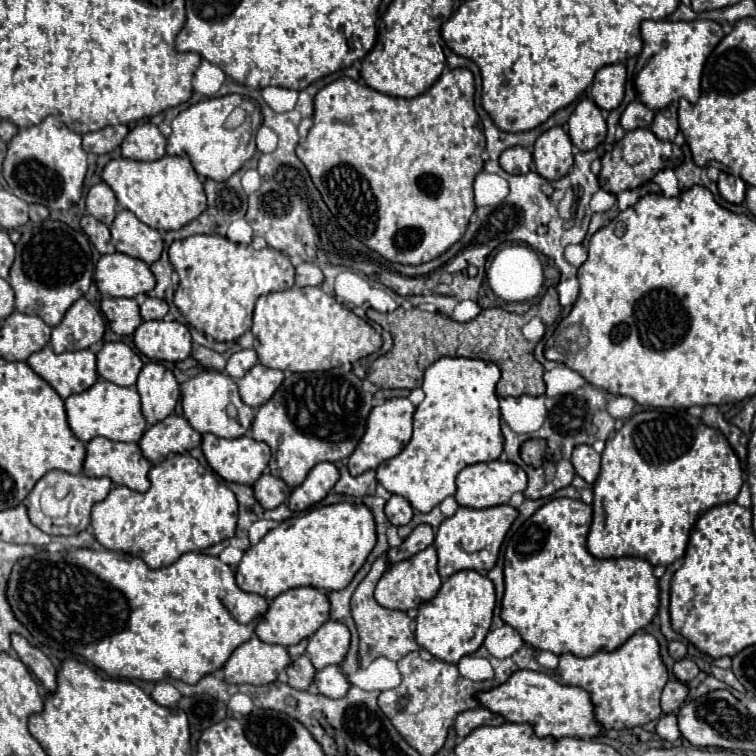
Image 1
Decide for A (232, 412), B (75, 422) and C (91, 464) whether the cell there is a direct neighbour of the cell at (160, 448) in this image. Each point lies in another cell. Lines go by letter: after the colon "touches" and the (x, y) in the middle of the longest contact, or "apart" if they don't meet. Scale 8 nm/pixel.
A: touches (192, 426)
B: touches (142, 435)
C: touches (143, 454)

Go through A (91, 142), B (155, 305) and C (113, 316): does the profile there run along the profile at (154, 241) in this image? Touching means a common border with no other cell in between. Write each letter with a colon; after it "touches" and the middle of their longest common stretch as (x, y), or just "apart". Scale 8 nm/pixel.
A: apart
B: apart
C: apart

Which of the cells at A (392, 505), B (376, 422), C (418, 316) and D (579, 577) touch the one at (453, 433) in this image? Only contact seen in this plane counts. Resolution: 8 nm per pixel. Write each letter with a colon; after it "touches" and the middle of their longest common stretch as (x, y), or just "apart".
A: touches (406, 500)
B: touches (404, 445)
C: touches (467, 357)
D: apart

